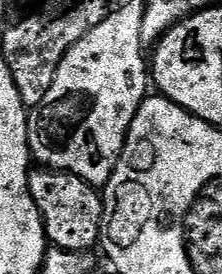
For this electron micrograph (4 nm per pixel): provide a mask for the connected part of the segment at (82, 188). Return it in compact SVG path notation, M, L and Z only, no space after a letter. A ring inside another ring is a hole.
M37 170L29 173L29 189L33 195L35 206L39 210L45 222L45 235L48 243L54 249L62 252L89 252L93 247L100 245L103 240L103 229L107 224L107 204L101 201L101 196L96 187L88 184L83 178L73 176L69 172L59 172L56 170Z

